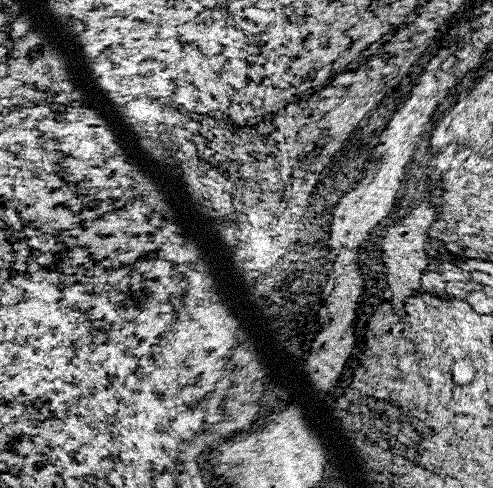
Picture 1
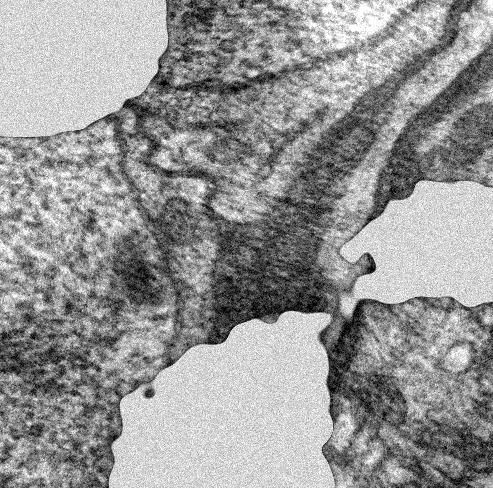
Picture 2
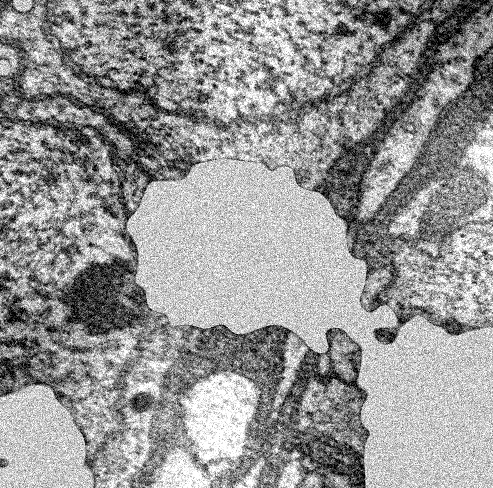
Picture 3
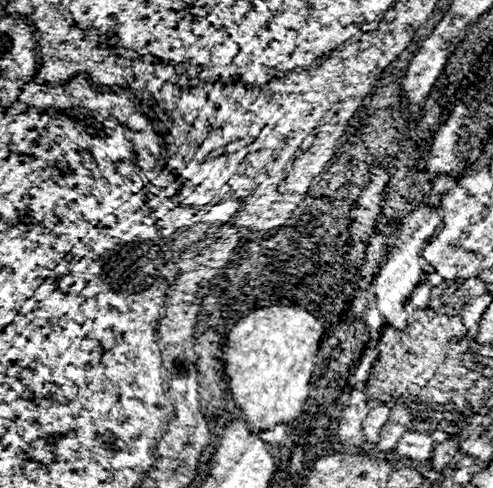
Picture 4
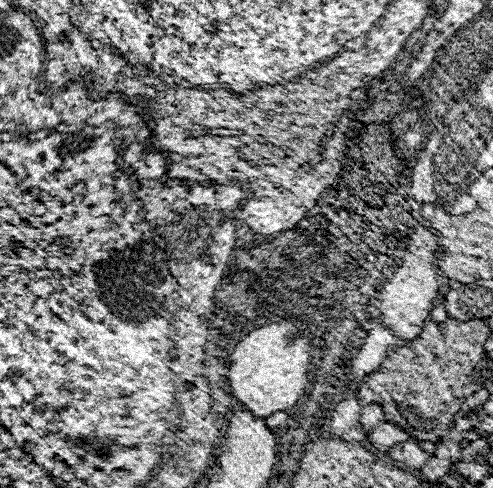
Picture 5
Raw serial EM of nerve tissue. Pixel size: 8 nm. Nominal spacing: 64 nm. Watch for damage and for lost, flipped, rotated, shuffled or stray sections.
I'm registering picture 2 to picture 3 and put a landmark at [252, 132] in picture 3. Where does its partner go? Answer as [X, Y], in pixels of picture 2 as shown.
[276, 84]

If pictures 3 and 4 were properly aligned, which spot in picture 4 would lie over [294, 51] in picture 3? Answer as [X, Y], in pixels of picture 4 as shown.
[313, 13]

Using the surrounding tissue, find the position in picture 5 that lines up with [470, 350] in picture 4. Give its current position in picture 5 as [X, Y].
[485, 355]

